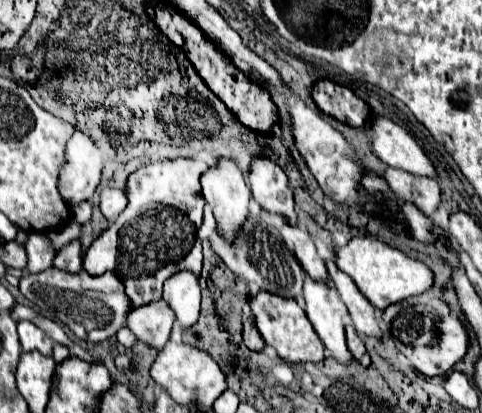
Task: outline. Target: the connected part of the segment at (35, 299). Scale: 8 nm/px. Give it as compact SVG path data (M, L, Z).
M48 268L38 274L24 274L18 288L32 302L32 306L42 312L46 312L48 308L48 312L64 322L78 338L92 342L114 336L120 328L126 326L128 314L132 310L132 302L124 292L124 284L114 272L92 276L86 270L72 274L68 270Z

